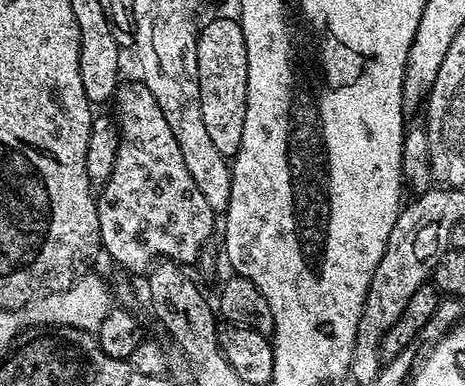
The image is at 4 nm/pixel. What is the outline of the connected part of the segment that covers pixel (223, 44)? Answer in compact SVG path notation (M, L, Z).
M221 16L202 25L198 33L196 60L199 64L200 112L207 135L226 158L236 157L242 144L247 102L246 37L240 21Z

